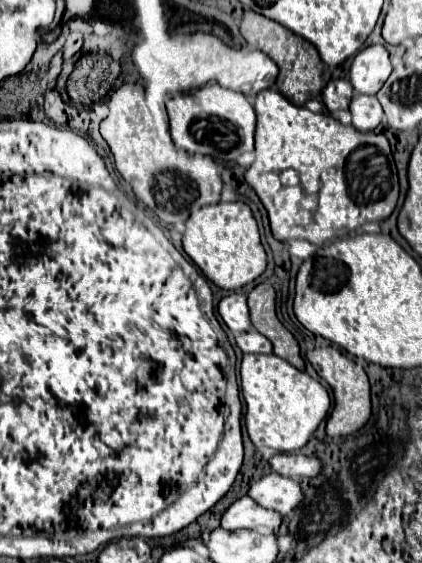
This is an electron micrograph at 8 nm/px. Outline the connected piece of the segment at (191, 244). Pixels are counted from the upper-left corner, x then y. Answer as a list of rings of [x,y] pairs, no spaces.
[[[219,202],[191,214],[183,234],[183,250],[201,268],[205,278],[223,290],[237,290],[253,282],[267,266],[259,226],[245,202]]]

